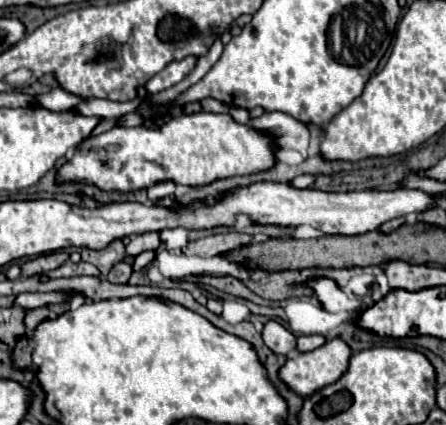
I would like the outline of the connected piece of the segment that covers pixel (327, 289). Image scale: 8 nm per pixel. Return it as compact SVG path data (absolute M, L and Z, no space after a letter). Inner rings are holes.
M315 279L309 281L307 285L311 285L315 289L317 299L321 301L321 305L329 311L329 313L339 313L339 311L355 311L359 309L359 301L351 301L343 289L339 289L335 285L335 281L331 279Z

